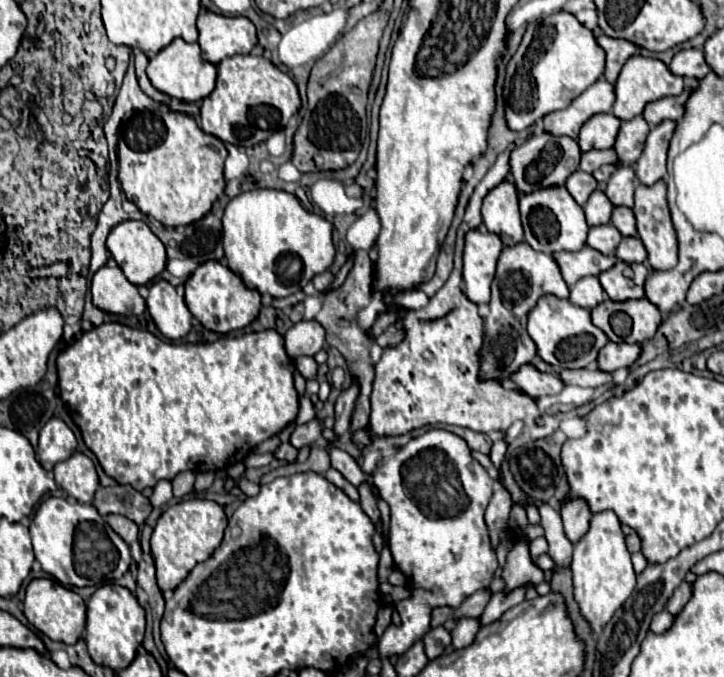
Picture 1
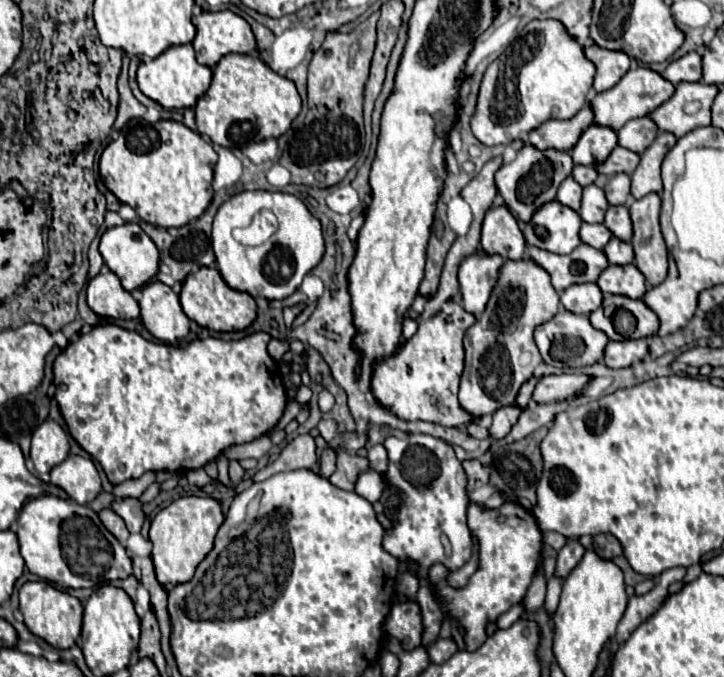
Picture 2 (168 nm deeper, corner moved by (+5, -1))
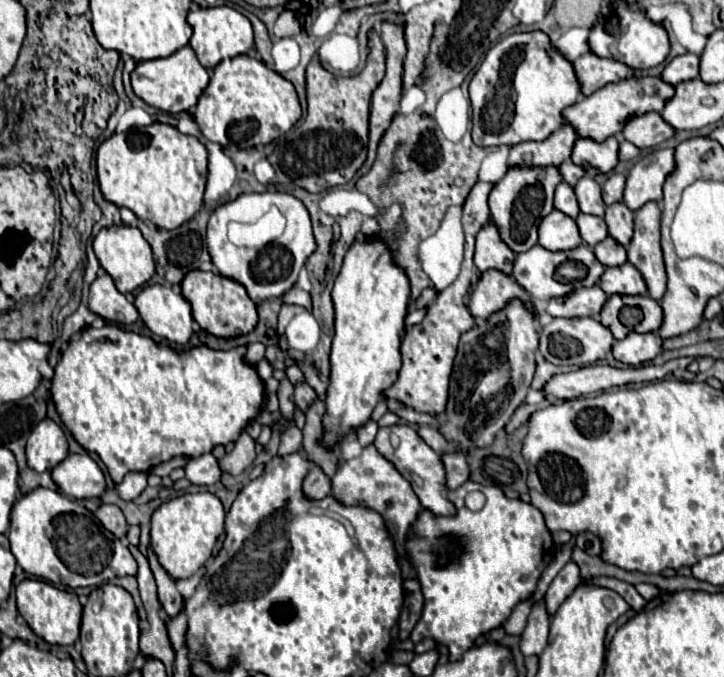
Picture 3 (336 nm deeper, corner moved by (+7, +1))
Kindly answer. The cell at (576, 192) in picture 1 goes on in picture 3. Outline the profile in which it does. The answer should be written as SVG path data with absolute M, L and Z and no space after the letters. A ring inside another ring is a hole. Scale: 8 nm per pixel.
M559 183L555 189L555 209L569 215L569 217L577 217L579 215L579 205L577 205L577 197L571 185L567 183Z

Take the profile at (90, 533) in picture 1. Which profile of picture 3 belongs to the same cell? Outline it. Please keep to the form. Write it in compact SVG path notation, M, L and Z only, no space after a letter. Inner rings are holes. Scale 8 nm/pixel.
M37 487L15 501L7 537L17 565L25 573L53 585L57 585L57 577L61 585L77 589L103 585L113 577L137 575L137 561L129 549L113 533L109 533L93 513L65 495L45 487Z

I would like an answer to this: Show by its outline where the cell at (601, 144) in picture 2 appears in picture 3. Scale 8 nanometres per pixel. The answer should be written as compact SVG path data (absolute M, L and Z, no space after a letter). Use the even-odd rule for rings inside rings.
M579 137L575 141L571 159L575 165L583 167L583 171L589 177L595 177L599 173L609 173L615 169L615 165L619 163L617 149L619 149L619 143L615 137L609 137L603 143Z

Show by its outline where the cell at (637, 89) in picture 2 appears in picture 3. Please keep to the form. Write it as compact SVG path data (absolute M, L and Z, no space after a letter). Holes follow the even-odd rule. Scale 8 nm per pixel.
M629 77L619 83L609 83L589 97L579 97L575 105L563 111L563 119L575 129L579 137L589 137L593 141L605 141L611 135L623 131L623 125L635 115L645 115L651 111L661 111L663 105L675 95L675 89L661 81L661 77Z

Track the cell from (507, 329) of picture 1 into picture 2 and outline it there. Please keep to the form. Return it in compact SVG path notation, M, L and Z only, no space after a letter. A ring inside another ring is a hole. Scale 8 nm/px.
M529 257L519 261L507 259L503 263L485 311L465 333L465 371L459 389L463 409L481 419L497 407L515 401L521 383L527 381L541 363L539 349L533 341L533 329L549 321L557 311L559 293L543 267L537 267Z

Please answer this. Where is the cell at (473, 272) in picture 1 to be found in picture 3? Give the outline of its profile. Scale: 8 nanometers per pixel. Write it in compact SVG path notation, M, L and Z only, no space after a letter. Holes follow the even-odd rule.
M485 271L481 279L471 289L471 301L469 311L473 317L487 319L491 313L503 309L507 301L523 301L531 313L537 313L533 299L529 293L517 285L517 281L511 275L505 275L501 271Z

